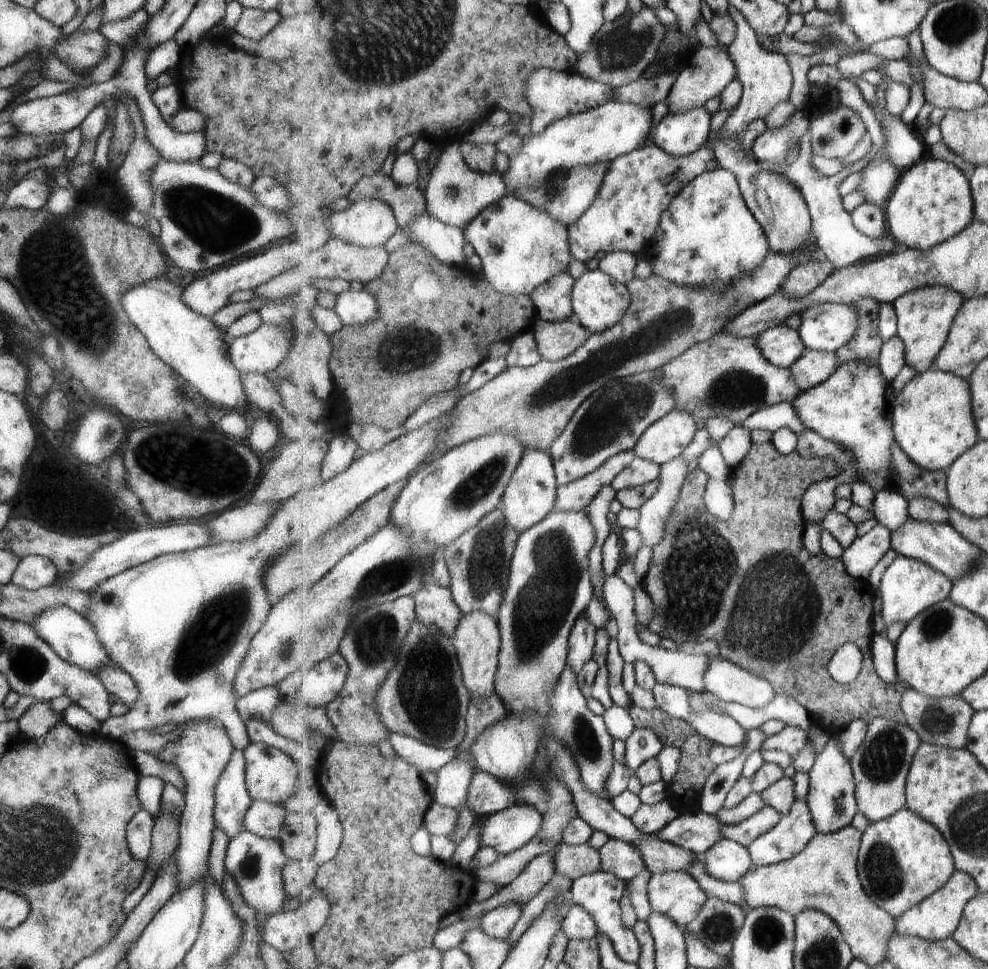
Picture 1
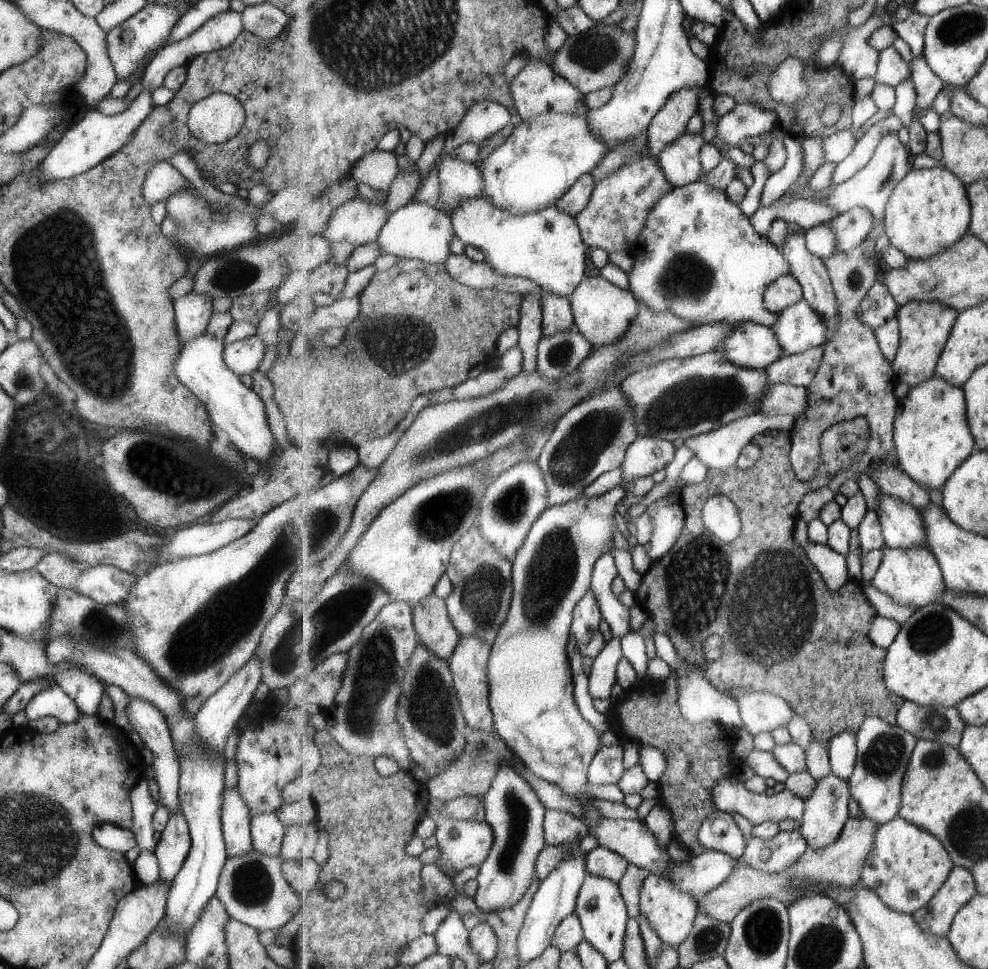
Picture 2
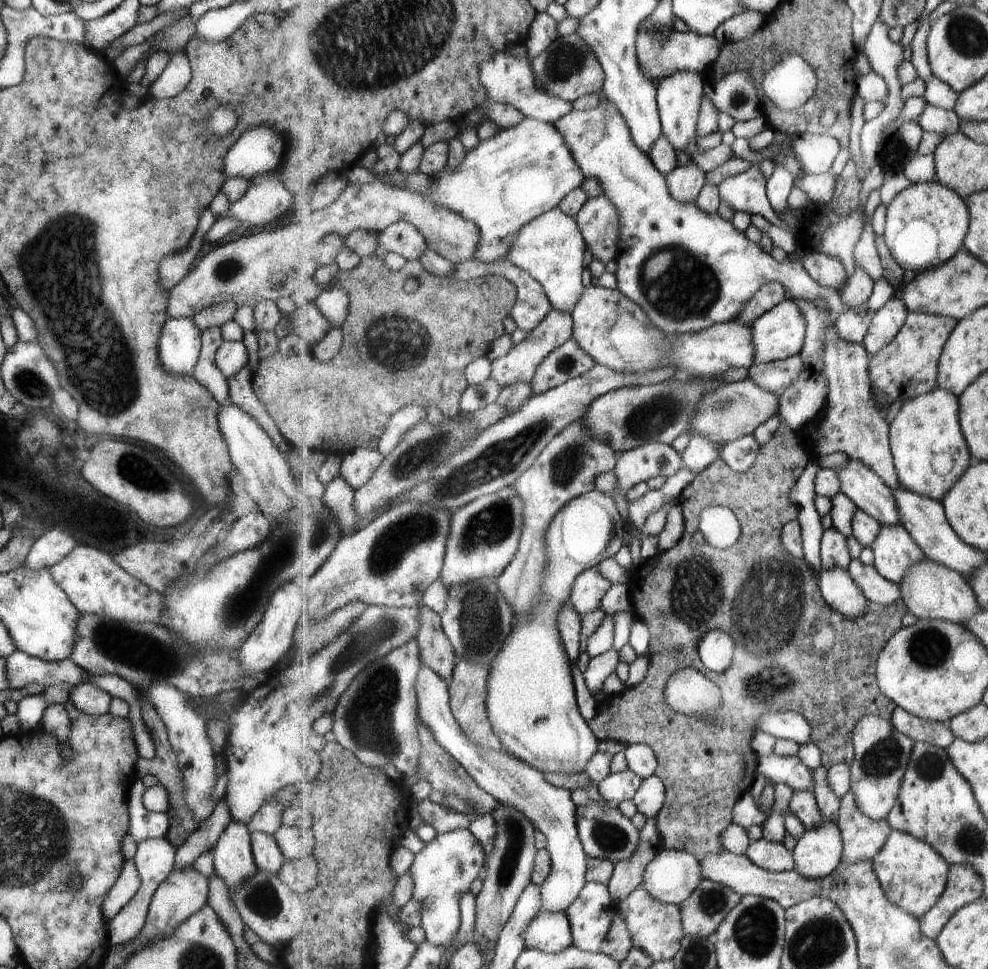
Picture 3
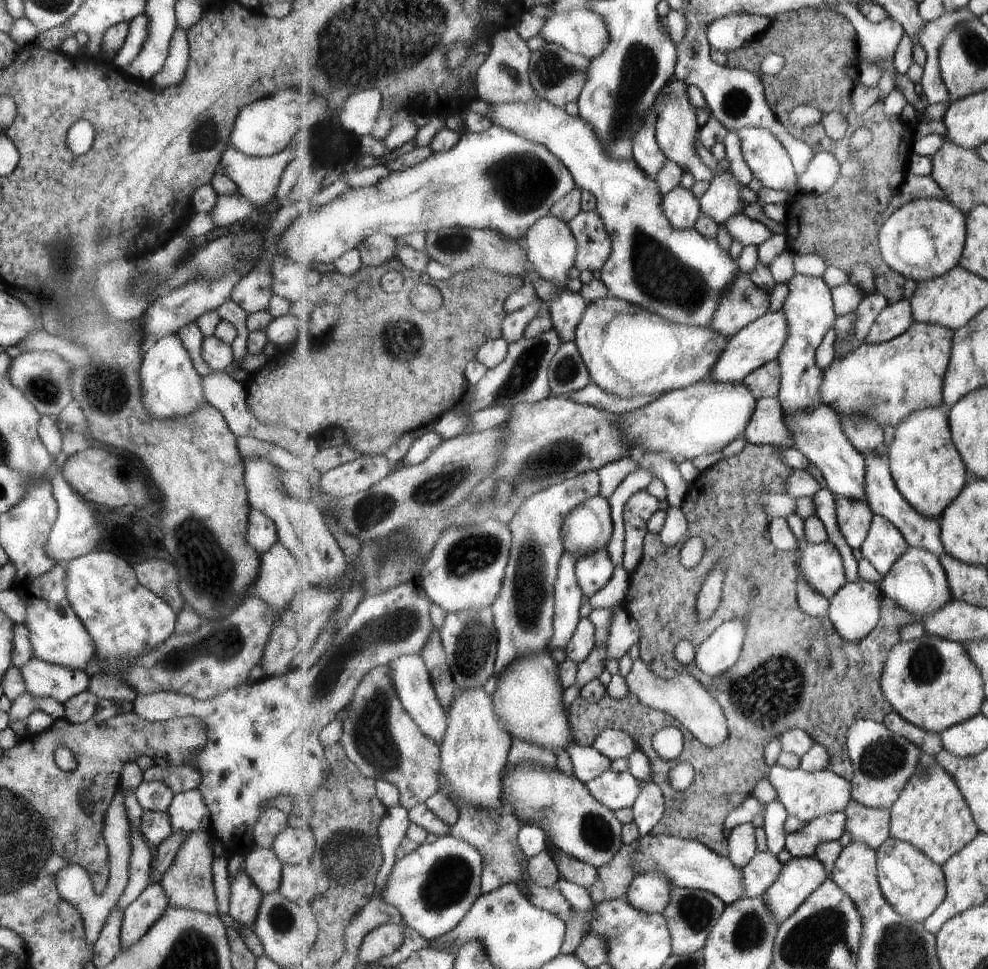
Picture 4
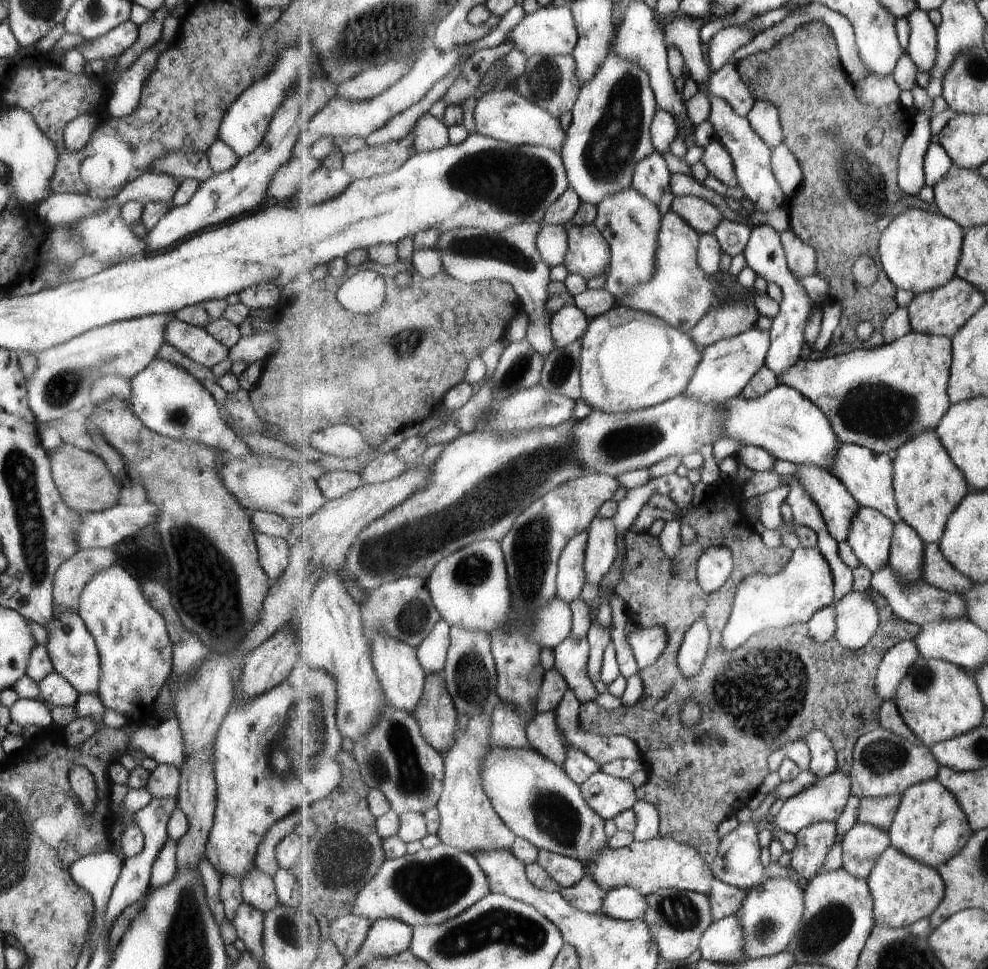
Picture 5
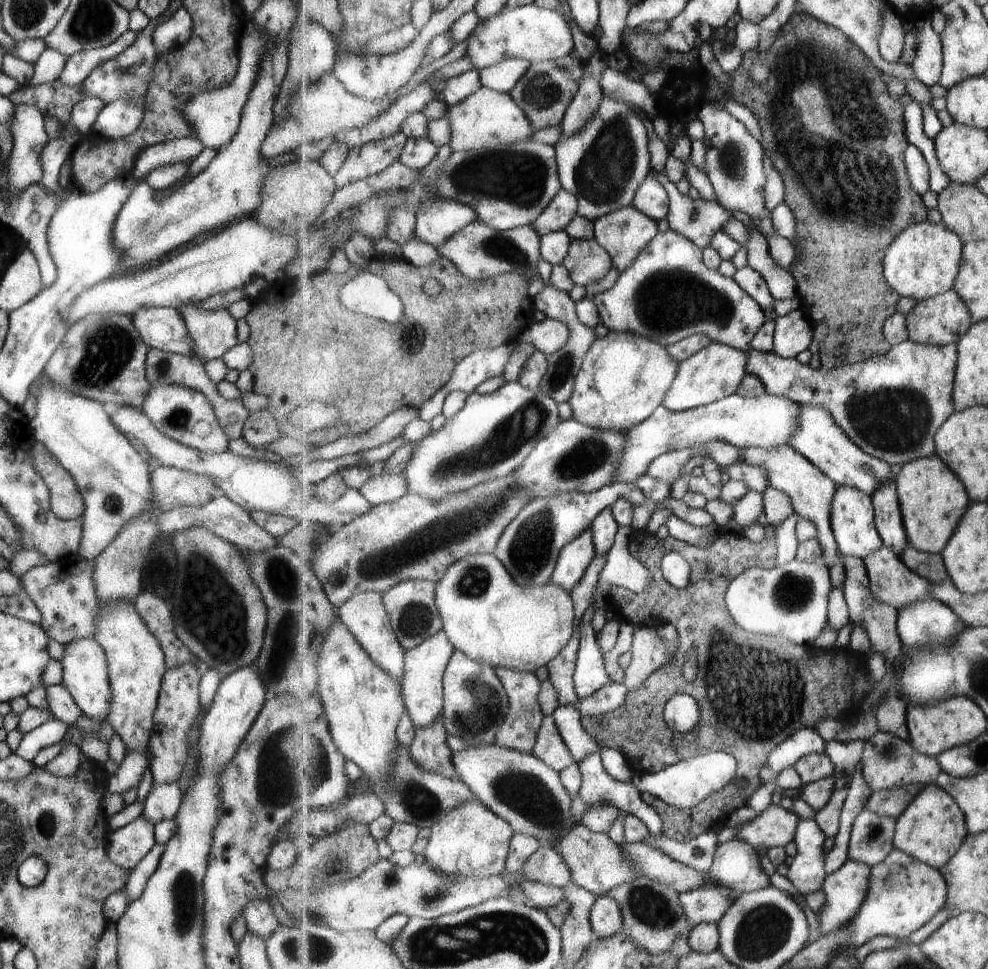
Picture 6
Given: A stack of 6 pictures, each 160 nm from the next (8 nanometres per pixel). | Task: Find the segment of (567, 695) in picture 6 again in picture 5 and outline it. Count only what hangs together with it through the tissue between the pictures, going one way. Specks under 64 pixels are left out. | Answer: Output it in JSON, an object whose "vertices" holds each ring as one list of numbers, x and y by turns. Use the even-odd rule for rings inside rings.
{"vertices":[[581,598,570,604,574,623,571,634,552,651,555,668,568,687,576,692,582,704,595,700,601,692,595,688,588,673,590,644,588,632,592,625,590,606]]}

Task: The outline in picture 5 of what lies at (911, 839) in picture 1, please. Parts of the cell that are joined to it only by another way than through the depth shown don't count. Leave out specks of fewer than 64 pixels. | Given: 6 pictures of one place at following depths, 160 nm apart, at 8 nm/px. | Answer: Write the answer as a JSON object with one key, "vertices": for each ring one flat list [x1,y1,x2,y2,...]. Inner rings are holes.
{"vertices":[[891,845,877,861,868,878,875,900,875,922,877,925,901,928,930,918,946,897,946,884,940,872,915,860,905,851]]}

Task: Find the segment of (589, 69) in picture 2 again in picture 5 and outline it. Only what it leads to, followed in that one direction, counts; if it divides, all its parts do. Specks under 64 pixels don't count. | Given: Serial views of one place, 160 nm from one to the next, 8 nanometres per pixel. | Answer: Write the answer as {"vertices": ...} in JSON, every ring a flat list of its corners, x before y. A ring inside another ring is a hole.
{"vertices":[[539,54,529,57,523,76,515,84,515,89,521,96,531,100,533,104,543,106,557,118,573,111,581,88,581,80,577,76,577,64,572,55,543,56]]}

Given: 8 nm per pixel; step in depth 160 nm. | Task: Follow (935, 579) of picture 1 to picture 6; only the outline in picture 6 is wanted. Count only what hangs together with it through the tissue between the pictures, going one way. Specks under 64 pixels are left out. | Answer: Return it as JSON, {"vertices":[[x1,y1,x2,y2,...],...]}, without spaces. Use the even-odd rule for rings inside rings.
{"vertices":[[837,485,836,495,832,500,832,527,838,551,844,556,856,556,865,560,884,546,876,525,876,510,872,498,853,486]]}

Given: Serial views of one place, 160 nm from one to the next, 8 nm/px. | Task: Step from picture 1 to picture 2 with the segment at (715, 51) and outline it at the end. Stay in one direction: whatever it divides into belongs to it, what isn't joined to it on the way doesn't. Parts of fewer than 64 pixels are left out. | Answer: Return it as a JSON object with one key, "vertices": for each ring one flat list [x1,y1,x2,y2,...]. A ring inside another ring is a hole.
{"vertices":[[695,86,673,92,647,132,647,154,660,160,659,154,679,140,687,130,689,119,699,112,699,94,709,92,710,86]]}

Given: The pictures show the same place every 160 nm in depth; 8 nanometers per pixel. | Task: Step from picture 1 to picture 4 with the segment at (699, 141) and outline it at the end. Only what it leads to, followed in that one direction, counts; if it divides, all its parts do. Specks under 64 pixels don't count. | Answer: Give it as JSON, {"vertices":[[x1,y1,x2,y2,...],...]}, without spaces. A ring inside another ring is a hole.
{"vertices":[[677,186,664,196,664,212,675,228,696,228,701,217,701,204,690,189]]}

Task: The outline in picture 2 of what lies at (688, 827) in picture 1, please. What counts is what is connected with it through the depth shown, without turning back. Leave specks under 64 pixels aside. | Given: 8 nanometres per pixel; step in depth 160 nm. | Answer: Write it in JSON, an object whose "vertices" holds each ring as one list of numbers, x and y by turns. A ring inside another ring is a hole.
{"vertices":[[724,811,713,812,705,820,699,832,699,840,706,851,723,852,735,856,737,860,742,860,745,854,747,839,743,838,733,816]]}

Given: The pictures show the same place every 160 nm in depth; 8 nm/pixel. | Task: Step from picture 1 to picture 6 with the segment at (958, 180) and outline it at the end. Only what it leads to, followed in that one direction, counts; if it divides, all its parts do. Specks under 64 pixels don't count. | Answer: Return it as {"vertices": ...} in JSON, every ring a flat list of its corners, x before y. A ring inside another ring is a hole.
{"vertices":[[927,220,908,226,886,248,884,260,884,275,888,283,900,294,901,297,915,299,917,302,927,300,937,295,946,293,954,288,964,258,964,242,956,232,948,229,944,223,933,224]]}

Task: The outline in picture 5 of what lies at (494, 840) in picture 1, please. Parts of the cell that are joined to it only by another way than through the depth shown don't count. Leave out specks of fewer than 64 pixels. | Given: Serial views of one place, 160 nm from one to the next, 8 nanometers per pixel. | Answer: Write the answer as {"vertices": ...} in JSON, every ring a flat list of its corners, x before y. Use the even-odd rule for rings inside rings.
{"vertices":[[440,843,414,855,387,859,377,874,361,887,350,914,370,921,395,919,413,928,431,927,463,914,491,892,489,877,477,857]]}

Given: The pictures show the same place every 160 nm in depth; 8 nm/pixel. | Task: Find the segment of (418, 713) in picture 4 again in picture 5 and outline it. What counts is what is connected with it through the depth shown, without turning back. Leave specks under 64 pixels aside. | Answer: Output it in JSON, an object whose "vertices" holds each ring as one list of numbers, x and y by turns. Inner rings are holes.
{"vertices":[[379,632,373,636,372,660,376,674,390,704,401,711,415,715,423,700,428,675,417,657,417,650,401,642,393,640,387,632]]}

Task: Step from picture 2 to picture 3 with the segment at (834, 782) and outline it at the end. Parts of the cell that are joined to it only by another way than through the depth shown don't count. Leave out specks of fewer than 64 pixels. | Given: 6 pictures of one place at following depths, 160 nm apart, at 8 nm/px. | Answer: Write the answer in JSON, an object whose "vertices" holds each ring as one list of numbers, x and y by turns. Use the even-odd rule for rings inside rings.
{"vertices":[[822,818,818,827,807,828,794,850,794,870,801,872,805,878,825,878,836,872,844,856,838,820]]}

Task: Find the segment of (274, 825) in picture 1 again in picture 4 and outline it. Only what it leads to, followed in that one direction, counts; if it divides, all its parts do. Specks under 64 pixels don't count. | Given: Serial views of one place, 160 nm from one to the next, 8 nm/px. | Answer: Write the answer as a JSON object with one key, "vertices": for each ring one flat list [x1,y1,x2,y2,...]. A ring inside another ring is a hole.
{"vertices":[[252,844,243,856,243,870,262,894,275,892,279,887,282,863,271,848]]}

